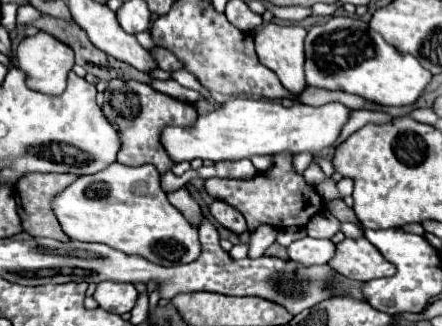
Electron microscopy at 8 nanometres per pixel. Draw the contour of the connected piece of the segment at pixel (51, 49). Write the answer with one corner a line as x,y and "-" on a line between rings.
44,31
24,37
16,49
16,67
26,71
28,85
42,93
62,93
72,65
74,51

